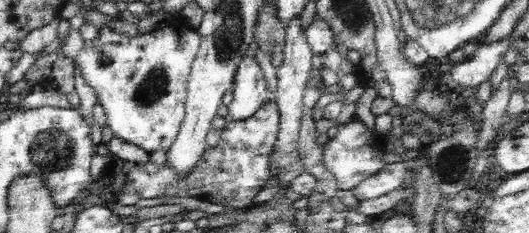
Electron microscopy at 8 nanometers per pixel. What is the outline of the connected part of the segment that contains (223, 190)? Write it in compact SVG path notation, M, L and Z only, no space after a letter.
M267 100L250 118L246 120L235 120L225 123L221 130L219 143L214 148L206 148L202 156L199 157L198 164L188 173L181 176L173 167L168 165L168 161L162 165L155 165L150 161L146 164L136 165L127 174L126 184L117 199L114 200L119 205L135 205L138 200L152 199L158 197L196 197L210 198L210 203L233 207L238 209L249 208L254 197L266 187L270 180L276 178L270 174L270 156L274 152L274 144L278 138L280 126L280 111L276 101Z

